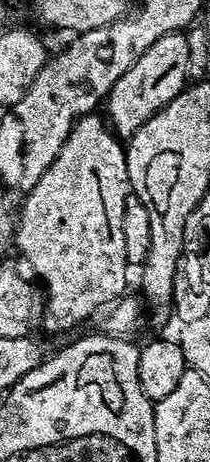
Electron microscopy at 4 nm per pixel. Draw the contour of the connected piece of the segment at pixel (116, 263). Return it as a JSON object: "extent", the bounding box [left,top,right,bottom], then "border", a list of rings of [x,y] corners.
{"extent":[17,116,132,326],"border":[[[99,116],[76,123],[55,163],[26,195],[23,216],[17,220],[17,246],[19,242],[24,256],[47,281],[50,309],[59,310],[63,326],[75,326],[94,310],[123,298],[129,273],[123,231],[123,209],[132,193],[127,151],[112,127],[95,117]]]}

